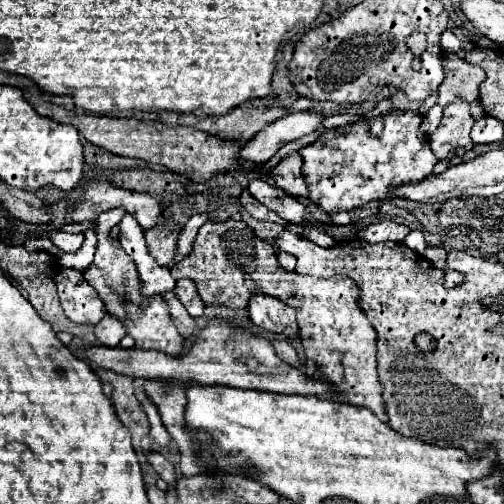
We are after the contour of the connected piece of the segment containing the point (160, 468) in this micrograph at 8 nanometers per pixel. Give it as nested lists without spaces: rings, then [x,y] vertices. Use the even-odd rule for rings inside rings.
[[[154,454],[152,462],[150,462],[156,470],[156,474],[166,482],[166,484],[176,484],[176,468],[162,456],[162,454]]]

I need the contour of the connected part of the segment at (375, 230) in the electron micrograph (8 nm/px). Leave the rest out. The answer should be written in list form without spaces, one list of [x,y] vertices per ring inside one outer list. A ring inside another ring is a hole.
[[[388,218],[384,220],[374,220],[364,232],[360,232],[360,238],[368,240],[368,242],[384,242],[384,240],[392,240],[392,242],[404,242],[404,238],[410,234],[410,228],[404,224],[396,224]]]

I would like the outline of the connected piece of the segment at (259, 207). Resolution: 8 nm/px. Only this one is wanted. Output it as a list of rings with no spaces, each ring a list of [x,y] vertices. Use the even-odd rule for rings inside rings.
[[[247,189],[242,191],[239,199],[242,207],[254,218],[276,222],[283,226],[288,224],[286,220],[280,218],[276,213],[269,211],[264,205],[252,198]]]

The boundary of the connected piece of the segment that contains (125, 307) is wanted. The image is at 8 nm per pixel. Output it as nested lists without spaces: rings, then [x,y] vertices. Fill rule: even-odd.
[[[98,220],[96,238],[98,238],[98,246],[96,246],[94,262],[86,270],[82,270],[82,276],[88,284],[96,288],[96,292],[100,294],[106,306],[106,312],[124,324],[126,334],[130,334],[136,342],[134,348],[160,350],[170,356],[180,356],[184,348],[184,338],[178,334],[170,318],[170,306],[166,298],[162,294],[154,294],[154,296],[142,294],[142,280],[138,278],[136,264],[132,262],[132,258],[128,258],[124,248],[120,248],[120,242],[110,236],[110,224]]]

